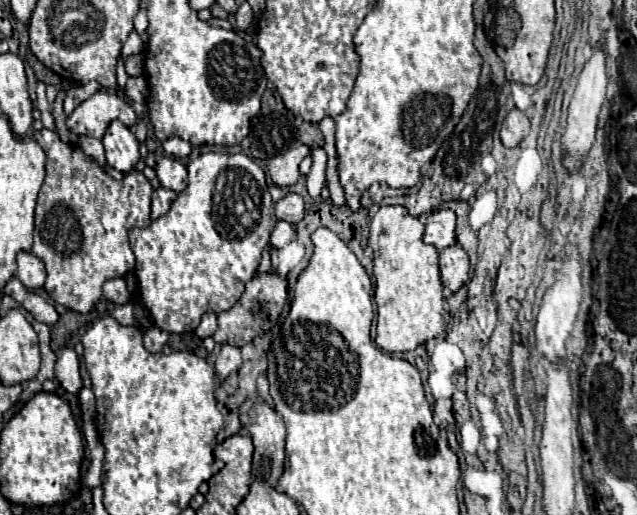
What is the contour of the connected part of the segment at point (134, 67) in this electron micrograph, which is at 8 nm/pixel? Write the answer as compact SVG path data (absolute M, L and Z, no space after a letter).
M134 54L126 58L126 72L128 76L140 76L142 74L142 64L144 64L144 56L142 54Z

